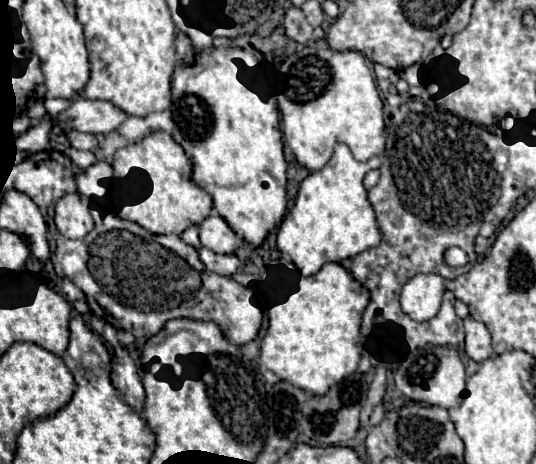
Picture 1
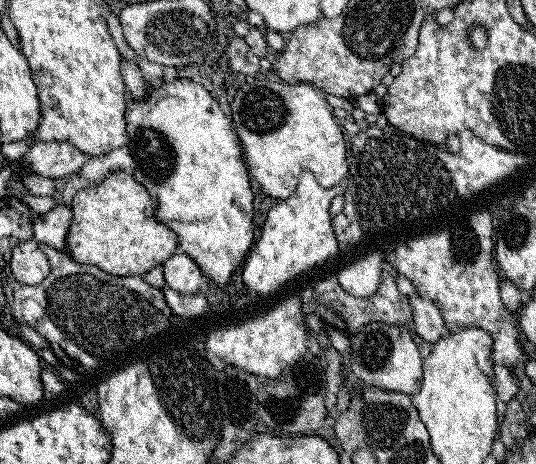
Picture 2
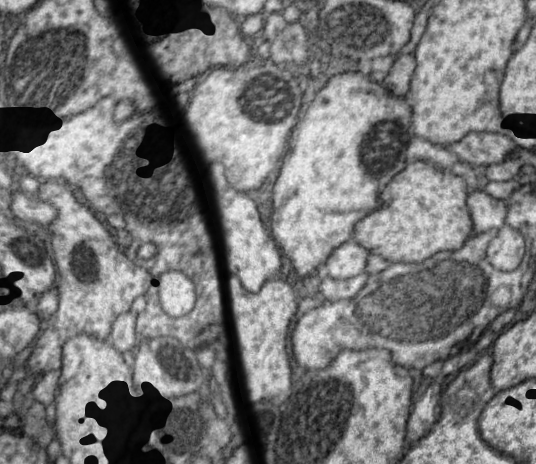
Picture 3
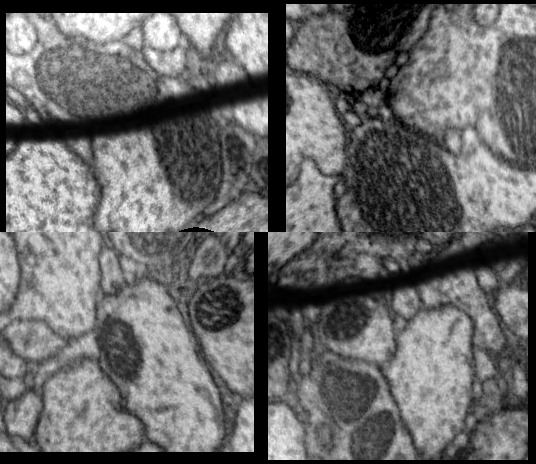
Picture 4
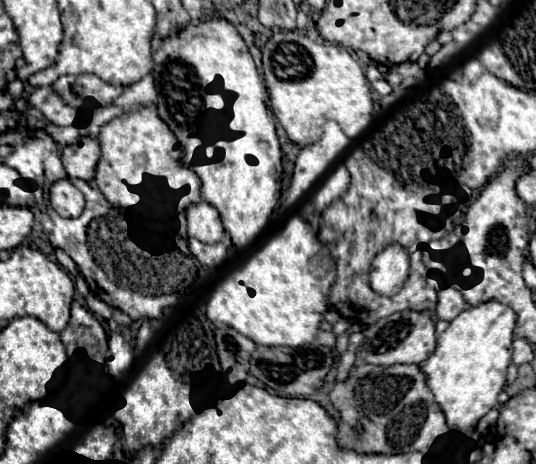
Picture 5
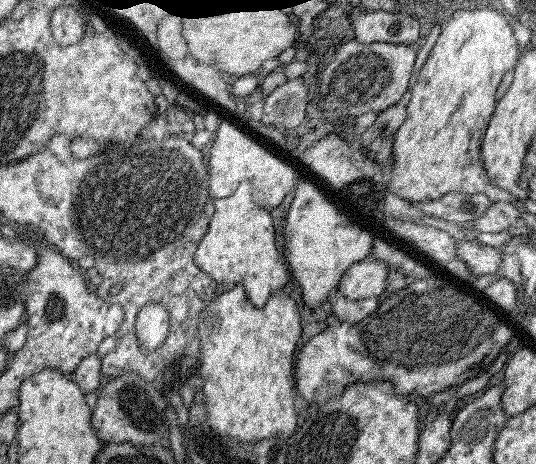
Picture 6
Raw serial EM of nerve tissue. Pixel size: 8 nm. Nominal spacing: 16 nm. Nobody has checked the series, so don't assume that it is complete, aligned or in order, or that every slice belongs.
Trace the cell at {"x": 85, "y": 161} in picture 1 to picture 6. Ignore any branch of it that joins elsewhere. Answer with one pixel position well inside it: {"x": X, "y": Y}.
{"x": 496, "y": 240}

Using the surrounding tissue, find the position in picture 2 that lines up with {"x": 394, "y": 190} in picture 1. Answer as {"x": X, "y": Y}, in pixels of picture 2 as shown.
{"x": 358, "y": 216}

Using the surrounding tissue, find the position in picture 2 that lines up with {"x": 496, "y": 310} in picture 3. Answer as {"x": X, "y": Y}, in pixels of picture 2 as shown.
{"x": 37, "y": 324}

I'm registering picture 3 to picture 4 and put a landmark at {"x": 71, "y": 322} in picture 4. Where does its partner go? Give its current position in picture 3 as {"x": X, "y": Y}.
{"x": 441, "y": 130}

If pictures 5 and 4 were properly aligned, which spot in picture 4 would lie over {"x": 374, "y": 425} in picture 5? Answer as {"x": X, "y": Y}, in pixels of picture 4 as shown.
{"x": 341, "y": 431}

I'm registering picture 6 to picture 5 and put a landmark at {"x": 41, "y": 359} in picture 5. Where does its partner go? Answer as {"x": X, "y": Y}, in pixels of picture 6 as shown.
{"x": 521, "y": 444}

